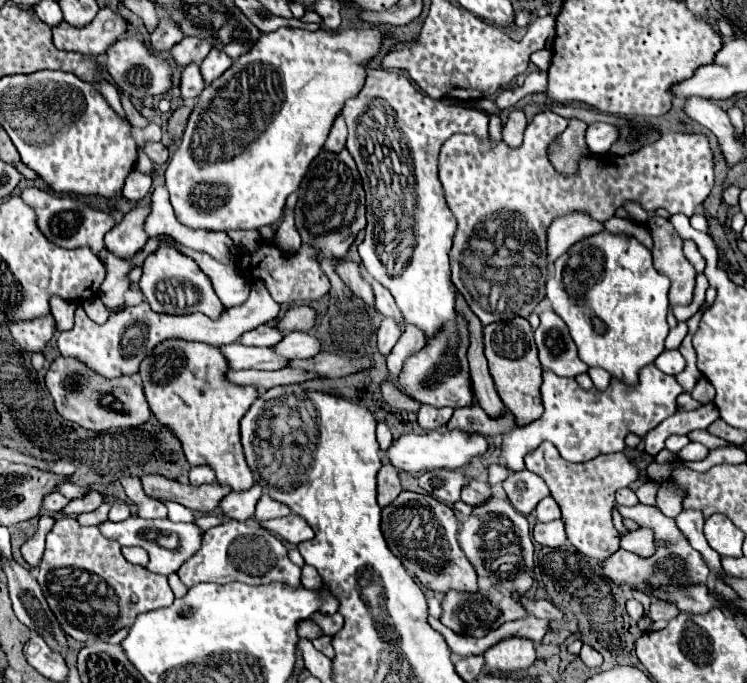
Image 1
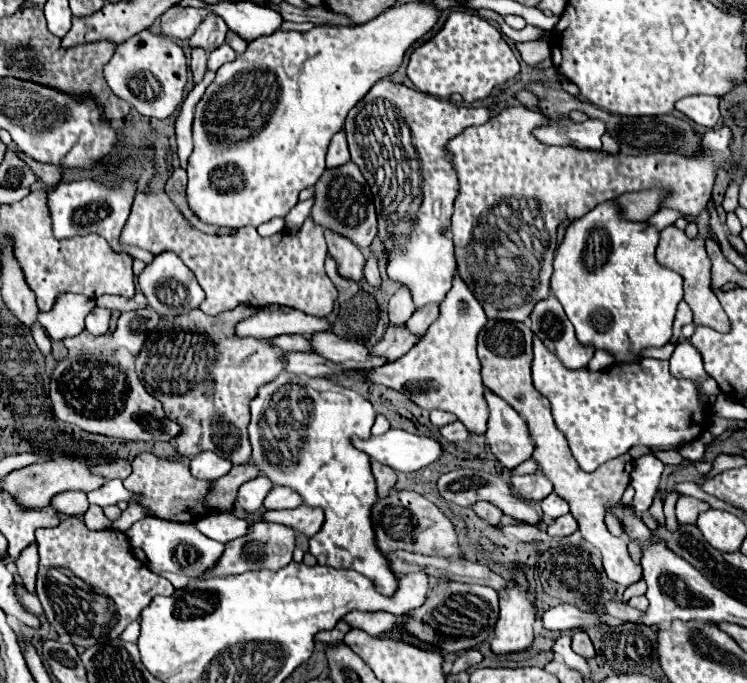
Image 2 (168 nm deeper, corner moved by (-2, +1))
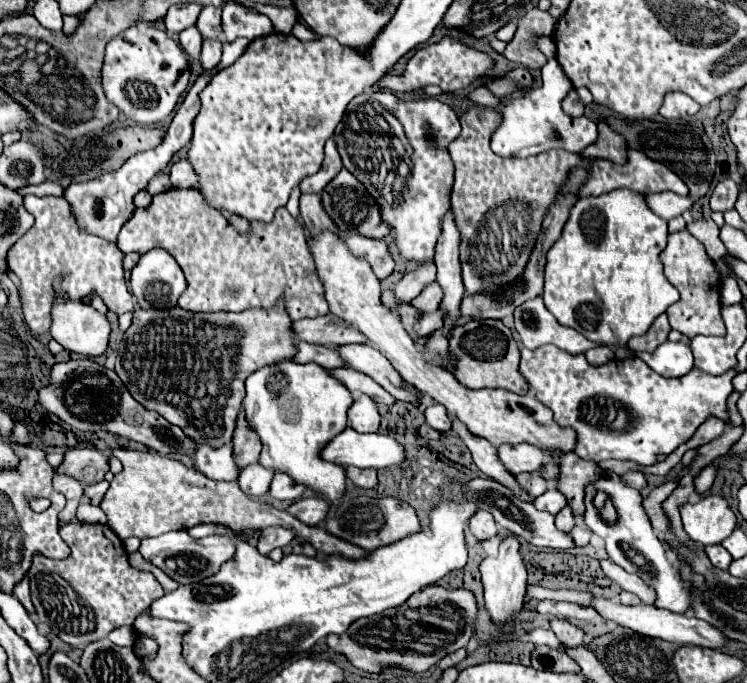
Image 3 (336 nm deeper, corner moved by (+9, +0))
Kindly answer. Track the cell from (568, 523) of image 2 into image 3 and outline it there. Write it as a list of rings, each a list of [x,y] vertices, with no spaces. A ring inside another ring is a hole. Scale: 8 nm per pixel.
[[[563,508],[559,514],[555,514],[555,526],[561,532],[569,532],[575,526],[575,516],[569,512],[569,508]]]

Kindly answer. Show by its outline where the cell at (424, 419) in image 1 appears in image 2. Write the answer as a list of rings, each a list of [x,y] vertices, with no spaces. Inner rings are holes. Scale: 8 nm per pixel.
[[[432,411],[432,413],[430,413],[430,421],[432,421],[436,427],[444,427],[444,425],[448,425],[448,423],[454,423],[454,421],[456,421],[456,415],[446,413],[446,411]]]

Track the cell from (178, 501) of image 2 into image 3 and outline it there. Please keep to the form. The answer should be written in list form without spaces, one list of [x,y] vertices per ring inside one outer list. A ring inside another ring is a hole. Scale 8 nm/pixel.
[[[119,448],[113,450],[113,456],[121,460],[123,472],[115,474],[99,506],[107,514],[109,526],[113,528],[113,532],[117,532],[117,536],[121,536],[121,540],[129,536],[137,536],[137,538],[161,536],[171,530],[187,530],[203,522],[213,522],[213,524],[225,524],[233,530],[283,526],[289,528],[297,538],[313,544],[313,548],[325,556],[333,554],[343,558],[363,558],[369,554],[363,548],[351,546],[349,542],[335,538],[323,526],[315,526],[315,528],[305,526],[297,518],[289,516],[283,510],[273,508],[271,504],[263,504],[249,496],[243,496],[243,492],[237,488],[235,482],[209,480],[197,474],[193,468],[183,466],[177,460],[149,454],[149,452]]]

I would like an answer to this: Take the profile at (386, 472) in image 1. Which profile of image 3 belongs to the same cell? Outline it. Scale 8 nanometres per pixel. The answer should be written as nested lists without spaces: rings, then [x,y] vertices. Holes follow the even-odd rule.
[[[345,468],[347,478],[359,488],[375,488],[377,486],[377,472],[361,470],[361,468]]]

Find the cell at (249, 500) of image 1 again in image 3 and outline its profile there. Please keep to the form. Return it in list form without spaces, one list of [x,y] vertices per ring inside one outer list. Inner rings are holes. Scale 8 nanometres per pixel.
[[[251,464],[249,468],[243,468],[239,472],[237,484],[239,484],[241,492],[245,492],[247,496],[259,498],[259,496],[267,494],[271,478],[273,478],[273,470],[267,470],[261,464]]]

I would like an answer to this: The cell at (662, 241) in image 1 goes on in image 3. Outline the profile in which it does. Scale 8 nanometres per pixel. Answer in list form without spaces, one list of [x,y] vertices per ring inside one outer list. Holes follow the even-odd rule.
[[[681,230],[681,232],[669,234],[669,242],[659,258],[665,268],[667,280],[681,294],[681,298],[667,308],[671,328],[683,332],[687,338],[693,338],[697,334],[725,336],[725,324],[719,314],[721,278],[717,276],[717,272],[713,268],[713,260],[705,252],[705,246],[695,236],[691,236],[687,230]]]

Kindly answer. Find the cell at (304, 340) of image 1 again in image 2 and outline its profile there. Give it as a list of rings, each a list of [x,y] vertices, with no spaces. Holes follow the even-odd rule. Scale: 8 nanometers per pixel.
[[[316,333],[312,339],[314,353],[330,359],[332,363],[346,369],[376,369],[386,365],[388,361],[372,355],[370,347],[360,341],[348,341],[334,333]]]

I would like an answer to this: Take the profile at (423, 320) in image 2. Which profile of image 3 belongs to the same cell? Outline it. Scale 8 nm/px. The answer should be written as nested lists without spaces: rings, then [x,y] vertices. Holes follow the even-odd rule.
[[[437,282],[429,284],[415,300],[411,300],[411,306],[423,314],[429,314],[433,310],[437,310],[437,304],[441,302],[441,288]]]

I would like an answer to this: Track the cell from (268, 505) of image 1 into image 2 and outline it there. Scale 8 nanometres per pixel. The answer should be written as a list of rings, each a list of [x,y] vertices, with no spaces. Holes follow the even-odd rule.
[[[280,485],[274,487],[264,499],[266,509],[292,509],[292,507],[298,507],[300,503],[302,499],[296,491],[292,491],[290,487],[280,487]]]

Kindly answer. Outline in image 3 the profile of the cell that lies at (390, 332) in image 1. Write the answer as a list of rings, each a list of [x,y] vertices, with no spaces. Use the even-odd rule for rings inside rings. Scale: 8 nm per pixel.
[[[425,264],[407,272],[393,288],[393,294],[401,302],[411,302],[427,284],[435,282],[435,264]]]

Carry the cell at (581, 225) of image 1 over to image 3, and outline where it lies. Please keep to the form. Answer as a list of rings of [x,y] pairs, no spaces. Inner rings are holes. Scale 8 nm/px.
[[[675,192],[647,194],[645,202],[663,220],[671,220],[675,216],[681,216],[685,210],[689,210],[693,206],[693,200],[689,196],[679,196]]]

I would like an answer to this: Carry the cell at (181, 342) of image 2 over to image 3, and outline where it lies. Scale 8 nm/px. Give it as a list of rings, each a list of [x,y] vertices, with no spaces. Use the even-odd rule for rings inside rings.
[[[279,300],[271,310],[193,314],[181,308],[133,310],[133,324],[117,350],[115,372],[131,396],[179,426],[197,446],[231,444],[245,380],[259,368],[291,360],[297,352],[291,318]]]

